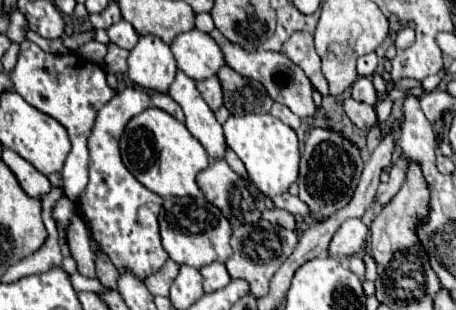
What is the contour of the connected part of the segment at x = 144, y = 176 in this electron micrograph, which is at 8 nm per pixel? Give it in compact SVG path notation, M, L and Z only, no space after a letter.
M149 107L135 115L121 137L121 157L129 173L159 197L199 197L201 191L195 183L199 171L207 169L209 157L203 145L169 113Z

